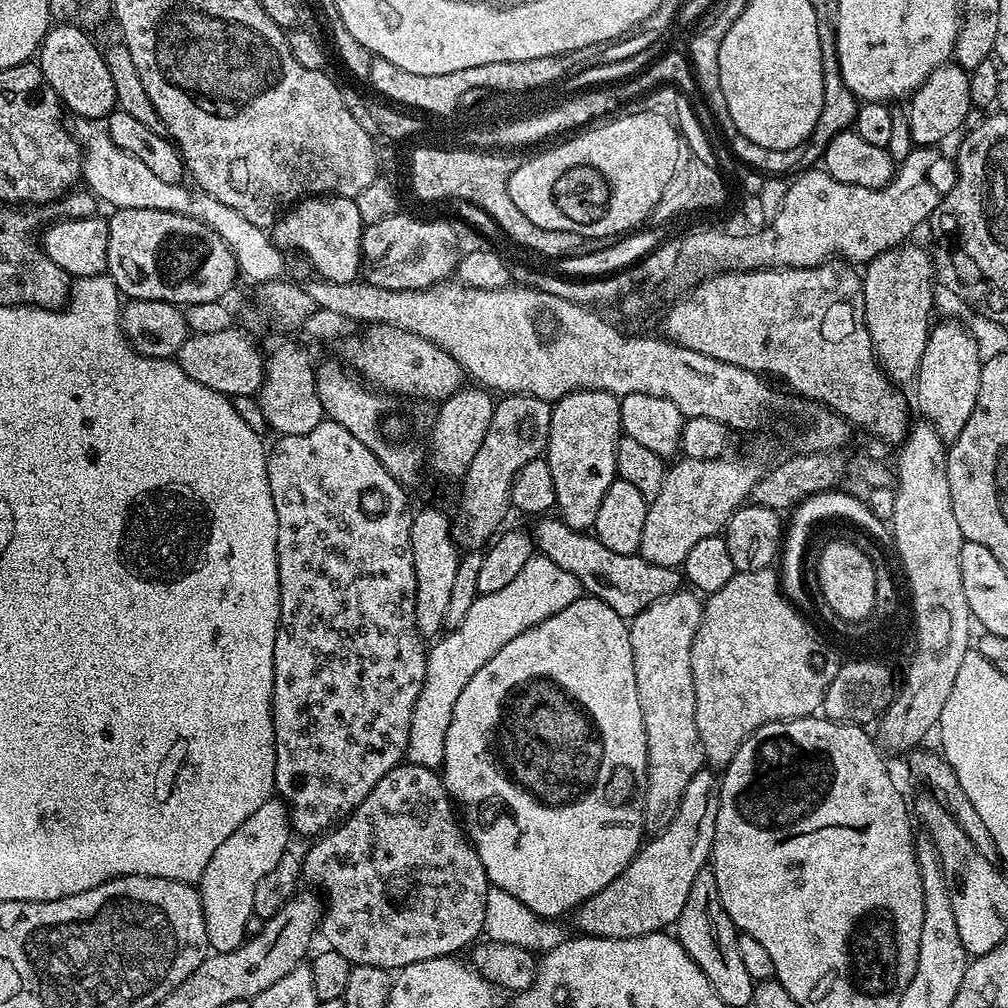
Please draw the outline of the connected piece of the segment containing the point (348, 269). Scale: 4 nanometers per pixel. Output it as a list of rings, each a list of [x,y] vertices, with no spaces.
[[[316,194],[287,209],[272,225],[270,235],[282,250],[297,248],[312,263],[317,277],[330,282],[350,282],[362,269],[364,219],[350,196]]]

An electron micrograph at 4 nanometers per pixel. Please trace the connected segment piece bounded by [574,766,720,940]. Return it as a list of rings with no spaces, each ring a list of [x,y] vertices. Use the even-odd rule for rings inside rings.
[[[705,766],[686,782],[686,794],[682,794],[682,802],[678,806],[678,814],[662,831],[655,833],[636,853],[635,858],[610,882],[610,886],[602,886],[598,894],[586,898],[575,910],[577,933],[598,938],[638,938],[646,934],[663,932],[671,929],[682,914],[682,906],[686,906],[686,897],[690,895],[690,886],[694,886],[694,878],[705,871],[712,855],[714,842],[714,826],[718,822],[718,806],[720,805],[720,780],[711,767]]]

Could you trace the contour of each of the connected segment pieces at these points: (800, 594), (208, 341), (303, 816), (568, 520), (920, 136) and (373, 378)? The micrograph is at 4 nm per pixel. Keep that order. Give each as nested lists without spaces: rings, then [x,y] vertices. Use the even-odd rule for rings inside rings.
[[[833,490],[831,492],[819,492],[817,496],[810,497],[803,501],[791,513],[792,525],[789,523],[786,528],[786,535],[782,541],[782,555],[778,560],[778,575],[780,577],[780,586],[785,596],[792,601],[793,605],[802,606],[808,600],[808,592],[804,589],[806,575],[804,573],[804,551],[813,539],[812,527],[820,520],[820,515],[824,515],[828,520],[845,520],[848,524],[857,524],[864,532],[869,532],[871,539],[876,542],[888,540],[890,528],[885,521],[880,520],[874,513],[868,509],[867,503],[856,496],[851,496],[848,492]]]
[[[239,326],[217,330],[215,334],[189,335],[188,340],[182,342],[178,362],[194,382],[202,382],[202,386],[210,386],[210,390],[218,390],[229,398],[255,397],[263,386],[265,353],[260,353],[259,346]]]
[[[325,418],[320,425],[314,427],[314,430],[307,431],[306,434],[281,435],[277,440],[277,444],[273,448],[271,445],[268,452],[270,494],[274,498],[274,510],[278,514],[278,546],[276,547],[276,557],[278,558],[278,582],[280,583],[280,621],[278,622],[278,630],[274,638],[274,686],[272,687],[272,725],[274,726],[274,734],[276,735],[275,795],[288,805],[288,819],[291,831],[295,835],[297,832],[300,836],[316,838],[329,831],[337,822],[343,821],[344,817],[353,808],[359,808],[360,804],[366,798],[366,794],[370,794],[370,790],[374,790],[374,786],[378,786],[378,782],[382,782],[382,778],[386,774],[390,774],[390,770],[394,770],[394,766],[398,766],[405,759],[407,739],[410,738],[411,710],[414,708],[414,702],[419,698],[419,692],[422,690],[423,682],[426,678],[428,653],[426,651],[425,637],[420,635],[420,631],[416,625],[416,571],[414,570],[414,554],[410,546],[410,526],[412,525],[414,512],[413,509],[408,509],[408,496],[404,493],[407,491],[388,473],[386,466],[382,466],[382,462],[378,462],[378,458],[362,442],[358,442],[358,438],[354,438],[354,434],[350,434],[350,430],[346,430],[346,426],[338,426],[338,422],[334,422],[333,420]]]
[[[579,388],[552,404],[546,459],[554,477],[555,511],[566,526],[583,532],[595,525],[602,498],[618,479],[616,451],[621,435],[620,397],[612,392]]]
[[[955,62],[943,64],[926,78],[926,82],[922,82],[919,90],[912,93],[907,101],[906,119],[913,145],[921,148],[943,145],[947,136],[954,135],[967,122],[968,112],[973,111],[968,74],[969,69],[961,68]]]
[[[373,324],[364,329],[361,336],[352,334],[343,341],[342,360],[371,387],[425,402],[442,402],[465,387],[466,373],[463,366],[434,342],[414,332],[396,328],[393,324]]]

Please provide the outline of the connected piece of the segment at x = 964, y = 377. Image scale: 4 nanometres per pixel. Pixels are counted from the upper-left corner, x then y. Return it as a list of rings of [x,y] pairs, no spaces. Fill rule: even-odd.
[[[956,320],[933,323],[928,333],[926,350],[922,350],[920,365],[916,371],[916,404],[927,423],[934,426],[945,445],[951,446],[962,434],[970,414],[974,414],[974,402],[978,402],[980,366],[982,355],[976,340]]]

